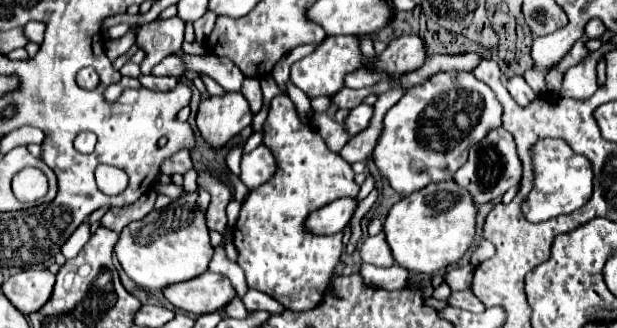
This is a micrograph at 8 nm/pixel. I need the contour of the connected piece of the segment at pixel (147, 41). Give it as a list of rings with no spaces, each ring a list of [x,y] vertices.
[[[179,16],[167,20],[155,20],[143,24],[137,34],[137,46],[145,50],[145,60],[141,62],[141,74],[149,74],[155,64],[159,64],[165,56],[173,54],[183,44],[185,22]]]

